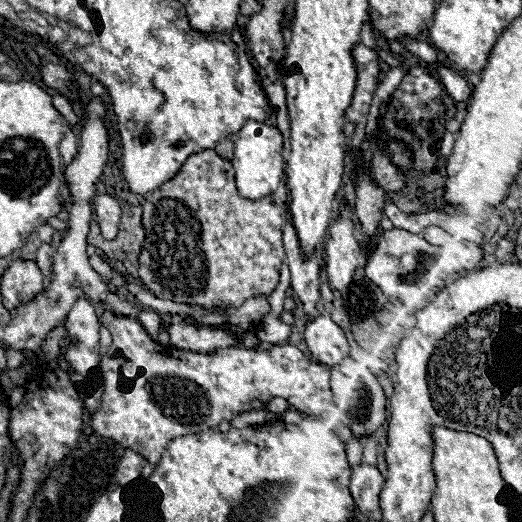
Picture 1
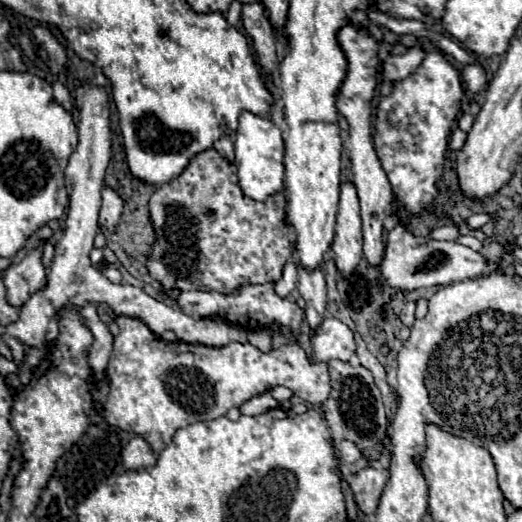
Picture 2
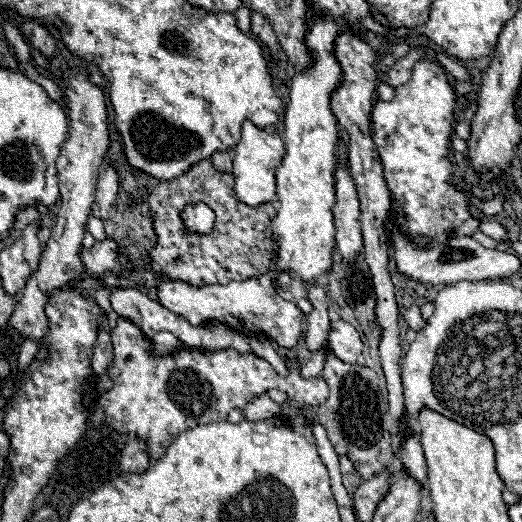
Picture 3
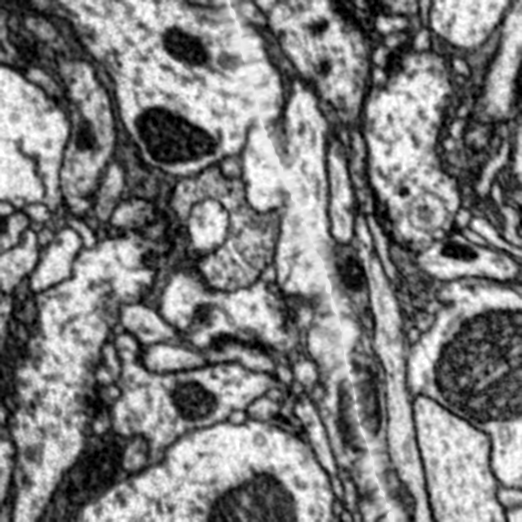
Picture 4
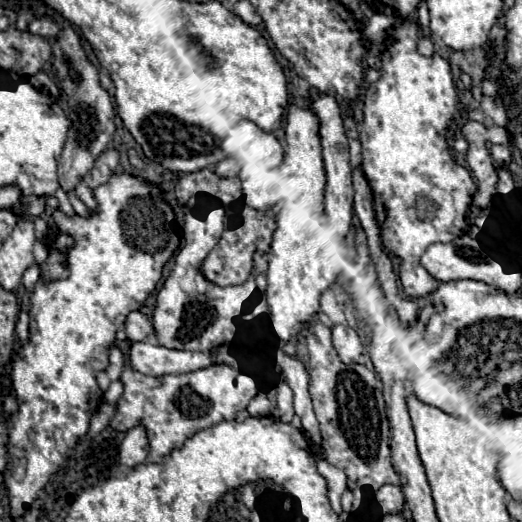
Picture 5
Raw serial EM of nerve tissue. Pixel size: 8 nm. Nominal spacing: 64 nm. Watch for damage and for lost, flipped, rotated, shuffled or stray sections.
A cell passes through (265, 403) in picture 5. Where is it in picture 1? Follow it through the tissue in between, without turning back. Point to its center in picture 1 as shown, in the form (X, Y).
(252, 417)

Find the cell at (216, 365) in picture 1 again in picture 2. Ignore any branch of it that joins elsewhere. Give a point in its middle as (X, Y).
(156, 387)

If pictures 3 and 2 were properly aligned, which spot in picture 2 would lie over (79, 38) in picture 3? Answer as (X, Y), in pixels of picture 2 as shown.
(83, 36)

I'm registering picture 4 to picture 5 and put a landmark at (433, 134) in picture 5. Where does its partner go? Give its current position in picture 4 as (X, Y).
(428, 135)

